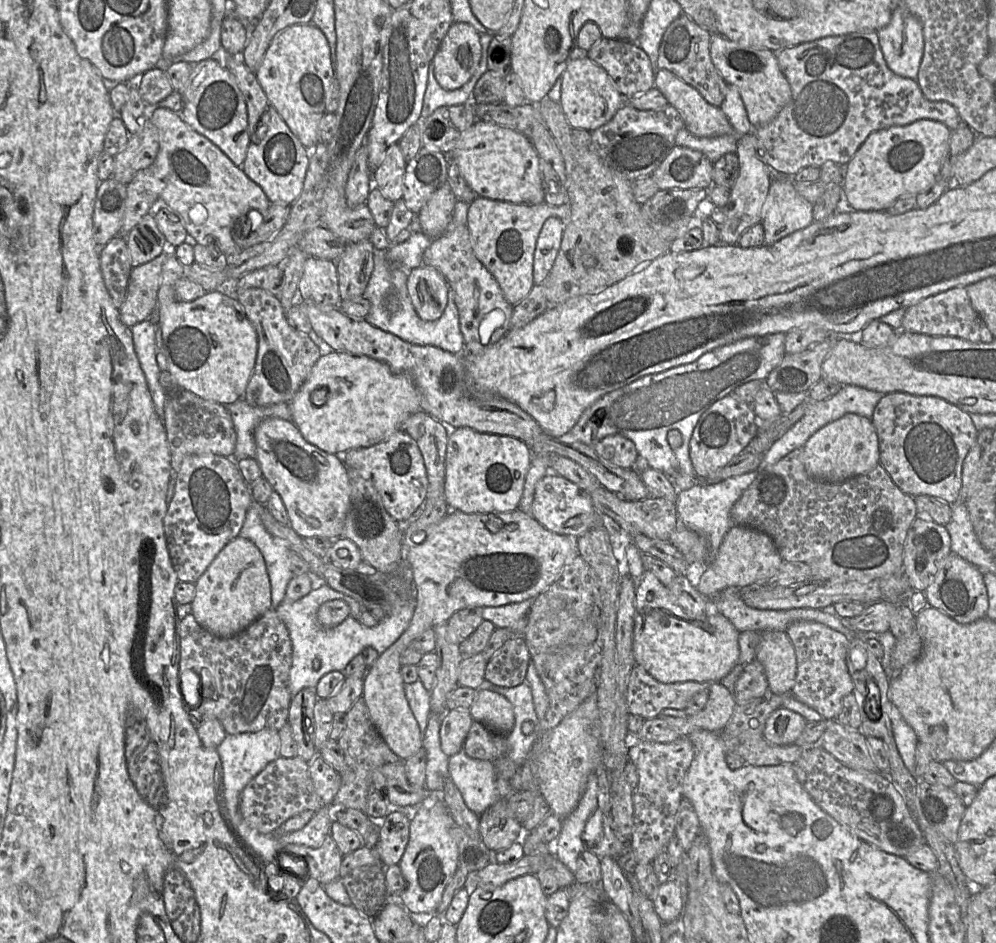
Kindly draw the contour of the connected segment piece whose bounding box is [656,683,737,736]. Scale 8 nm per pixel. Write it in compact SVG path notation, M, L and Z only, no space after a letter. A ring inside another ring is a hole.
M711 683L708 694L706 706L698 714L671 717L662 716L660 712L656 718L666 721L680 736L687 736L701 729L719 733L727 725L737 703L734 694L721 683Z

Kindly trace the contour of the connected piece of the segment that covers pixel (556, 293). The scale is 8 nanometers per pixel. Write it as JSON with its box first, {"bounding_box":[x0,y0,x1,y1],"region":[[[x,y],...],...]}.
{"bounding_box":[537,96,701,306],"region":[[[547,96],[537,107],[542,119],[553,135],[554,140],[562,154],[567,179],[567,201],[570,204],[571,214],[565,222],[561,246],[552,269],[545,282],[546,297],[549,306],[561,304],[569,299],[597,292],[609,287],[636,270],[636,267],[644,262],[651,262],[657,257],[670,251],[672,242],[685,235],[694,227],[701,227],[701,215],[694,215],[669,225],[651,225],[641,211],[632,194],[631,182],[622,178],[606,167],[598,156],[588,148],[579,148],[573,144],[571,138],[572,127],[569,125],[560,105]]]}

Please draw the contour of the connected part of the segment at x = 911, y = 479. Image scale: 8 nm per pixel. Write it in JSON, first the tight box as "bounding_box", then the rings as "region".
{"bounding_box":[871,392,978,504],"region":[[[894,392],[885,394],[878,402],[871,421],[879,441],[879,463],[903,492],[912,497],[933,496],[949,504],[959,500],[963,461],[972,446],[977,443],[978,435],[969,413],[936,396]]]}

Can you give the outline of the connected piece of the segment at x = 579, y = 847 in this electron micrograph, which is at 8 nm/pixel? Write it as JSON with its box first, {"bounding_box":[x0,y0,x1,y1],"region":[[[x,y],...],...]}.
{"bounding_box":[548,787,598,873],"region":[[[598,787],[586,789],[577,807],[564,819],[559,836],[548,842],[549,849],[573,873],[577,871],[579,855],[587,848],[587,843],[582,840],[583,831],[589,817],[598,808]]]}

